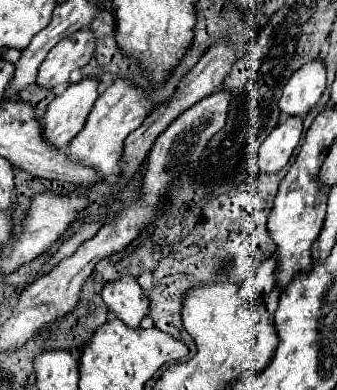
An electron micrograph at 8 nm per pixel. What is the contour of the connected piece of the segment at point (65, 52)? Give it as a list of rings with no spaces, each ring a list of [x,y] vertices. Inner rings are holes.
[[[80,30],[74,36],[58,42],[40,64],[36,84],[46,90],[54,90],[62,84],[70,84],[70,72],[84,68],[94,54],[94,36]]]

